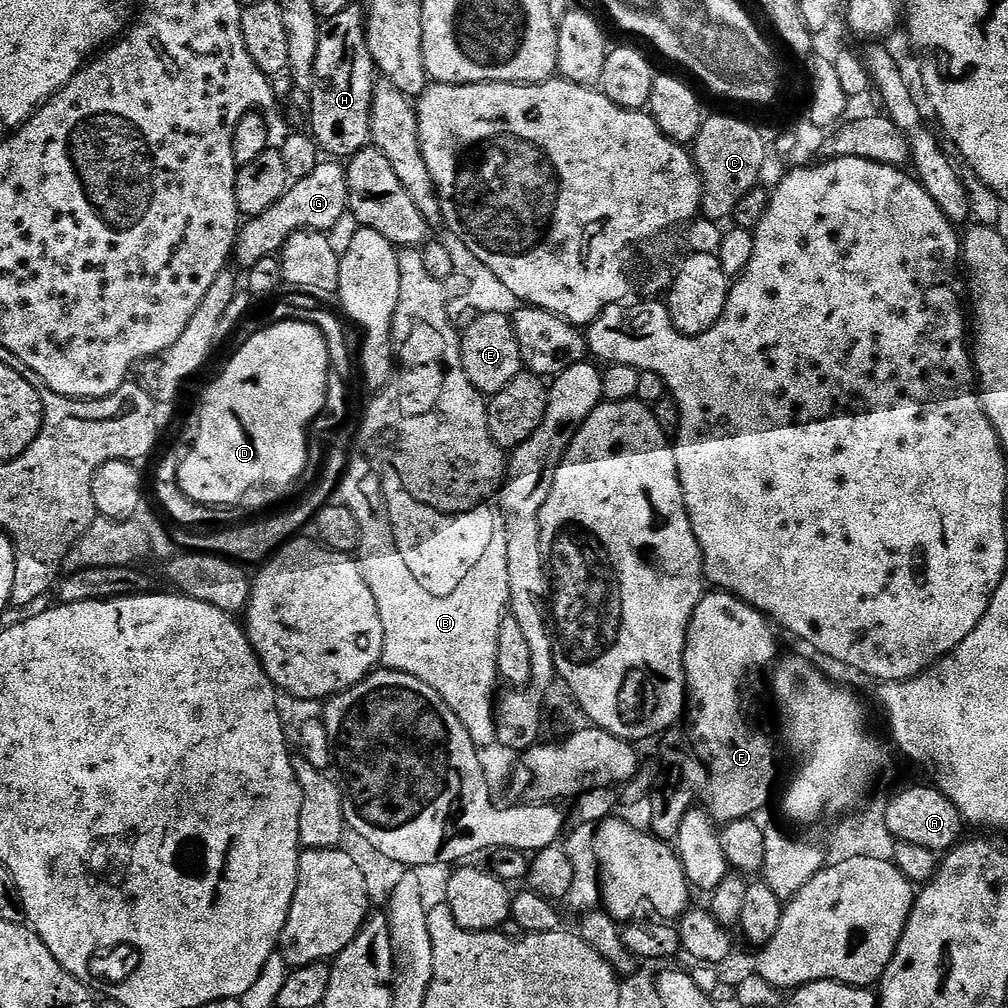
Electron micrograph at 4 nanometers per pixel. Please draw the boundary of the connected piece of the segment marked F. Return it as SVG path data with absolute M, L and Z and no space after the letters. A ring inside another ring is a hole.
M723 590L705 594L688 623L684 644L688 740L708 771L703 807L720 826L747 820L763 809L776 780L772 744L752 729L744 709L744 696L740 693L748 668L771 665L777 659L780 644L775 631L773 621L763 612Z

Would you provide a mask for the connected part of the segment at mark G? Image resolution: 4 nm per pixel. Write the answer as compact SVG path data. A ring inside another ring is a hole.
M320 162L312 173L297 179L295 183L288 187L286 194L282 194L282 198L278 198L278 202L274 202L274 206L270 206L270 210L262 210L262 214L243 221L240 234L236 237L236 250L234 253L235 263L240 263L241 269L250 269L258 262L262 262L262 258L267 256L276 256L287 244L288 239L296 232L311 230L325 234L331 233L331 228L343 216L346 216L348 212L348 173L343 163L334 163L338 164Z

